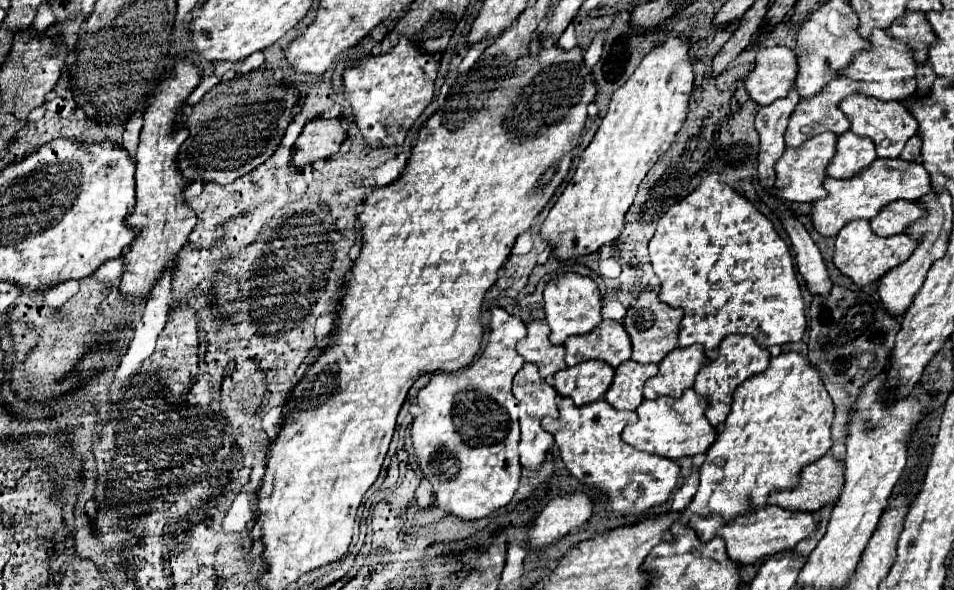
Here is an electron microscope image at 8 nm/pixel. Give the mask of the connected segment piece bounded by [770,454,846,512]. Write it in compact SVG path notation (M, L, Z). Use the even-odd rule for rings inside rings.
M826 454L804 466L796 490L780 490L772 494L770 504L784 506L788 510L820 510L822 506L836 502L840 496L844 486L844 468L846 466L842 460Z

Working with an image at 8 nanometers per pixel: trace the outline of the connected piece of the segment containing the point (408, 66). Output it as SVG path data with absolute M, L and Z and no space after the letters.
M400 38L396 48L382 56L370 56L344 72L344 96L352 108L354 120L364 140L372 148L402 144L406 132L422 110L432 102L434 80L438 74L438 56L416 52L412 42Z

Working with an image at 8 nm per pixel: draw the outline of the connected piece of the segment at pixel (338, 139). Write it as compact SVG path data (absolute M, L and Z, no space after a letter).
M340 118L310 120L296 140L292 166L296 170L302 170L304 166L316 160L330 158L332 152L336 154L340 150L340 144L344 142L344 138L346 138L346 128Z

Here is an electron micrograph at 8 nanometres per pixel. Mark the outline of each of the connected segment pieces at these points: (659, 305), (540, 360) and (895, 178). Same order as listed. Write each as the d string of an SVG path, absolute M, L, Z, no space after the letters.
M644 292L640 294L638 302L634 306L628 308L628 314L624 318L624 328L630 334L632 340L632 360L640 362L640 364L658 364L664 354L672 352L678 346L678 324L682 318L682 310L680 308L672 308L664 302L658 300L656 292Z
M532 322L528 326L528 336L518 344L518 352L526 362L538 366L542 378L554 376L558 370L564 370L564 346L554 346L548 340L550 328L544 322Z
M878 158L876 162L872 162L872 166L868 170L864 170L864 174L858 174L856 178L852 178L848 182L826 178L824 188L828 190L828 198L812 204L814 228L824 236L838 234L840 228L844 224L848 224L850 220L874 218L882 210L882 206L886 206L888 202L894 202L900 198L918 200L932 190L928 170L918 162L906 162L900 158L896 158L896 160Z

